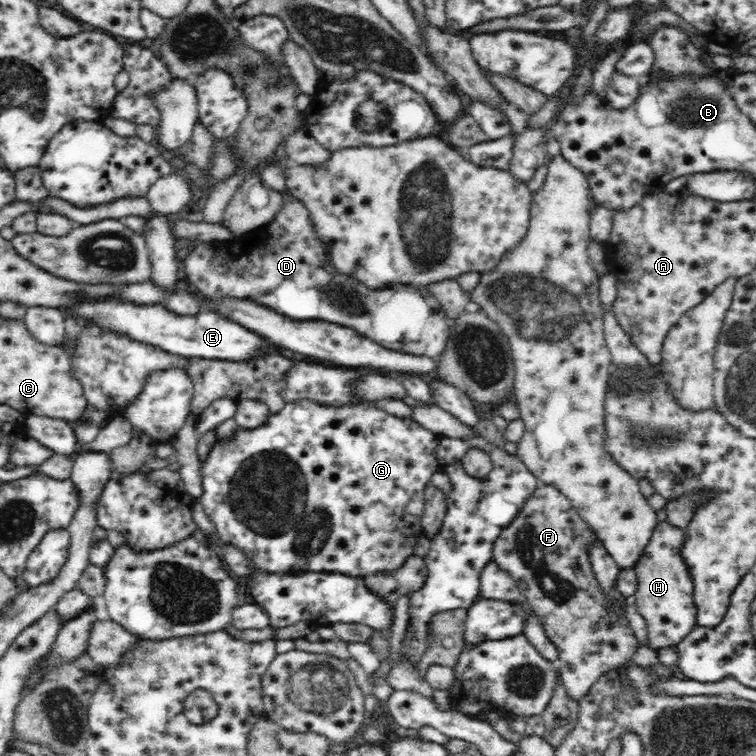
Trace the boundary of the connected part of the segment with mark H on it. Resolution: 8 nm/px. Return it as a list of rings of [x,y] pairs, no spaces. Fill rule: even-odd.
[[[664,521],[657,523],[650,542],[646,545],[640,560],[634,565],[638,588],[635,592],[635,607],[646,619],[648,629],[648,646],[655,650],[662,647],[674,647],[697,624],[695,604],[693,601],[694,584],[691,583],[690,572],[680,554],[683,543],[682,528],[672,526]]]

